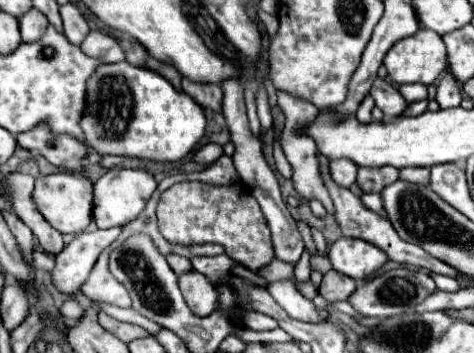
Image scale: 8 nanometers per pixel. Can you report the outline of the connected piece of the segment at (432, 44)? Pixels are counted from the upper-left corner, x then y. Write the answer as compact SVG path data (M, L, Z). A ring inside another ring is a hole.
M419 29L415 35L399 39L385 55L383 65L387 67L389 79L403 85L403 83L423 83L431 85L437 81L437 77L445 71L447 61L447 49L439 35L435 35L431 29Z

